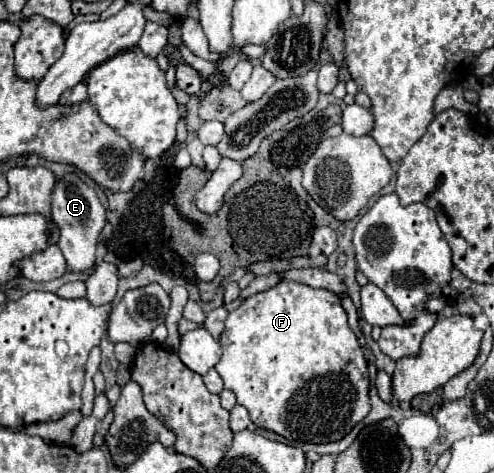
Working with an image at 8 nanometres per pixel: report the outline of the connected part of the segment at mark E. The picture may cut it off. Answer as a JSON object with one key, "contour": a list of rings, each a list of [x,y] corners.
{"contour":[[[69,172],[63,178],[57,180],[55,190],[51,194],[51,204],[53,204],[53,214],[51,218],[59,224],[61,238],[59,238],[59,248],[63,250],[63,256],[69,264],[69,270],[81,272],[87,270],[95,264],[95,252],[97,252],[97,238],[99,232],[105,226],[105,208],[97,198],[97,192],[89,188],[77,172]]]}

